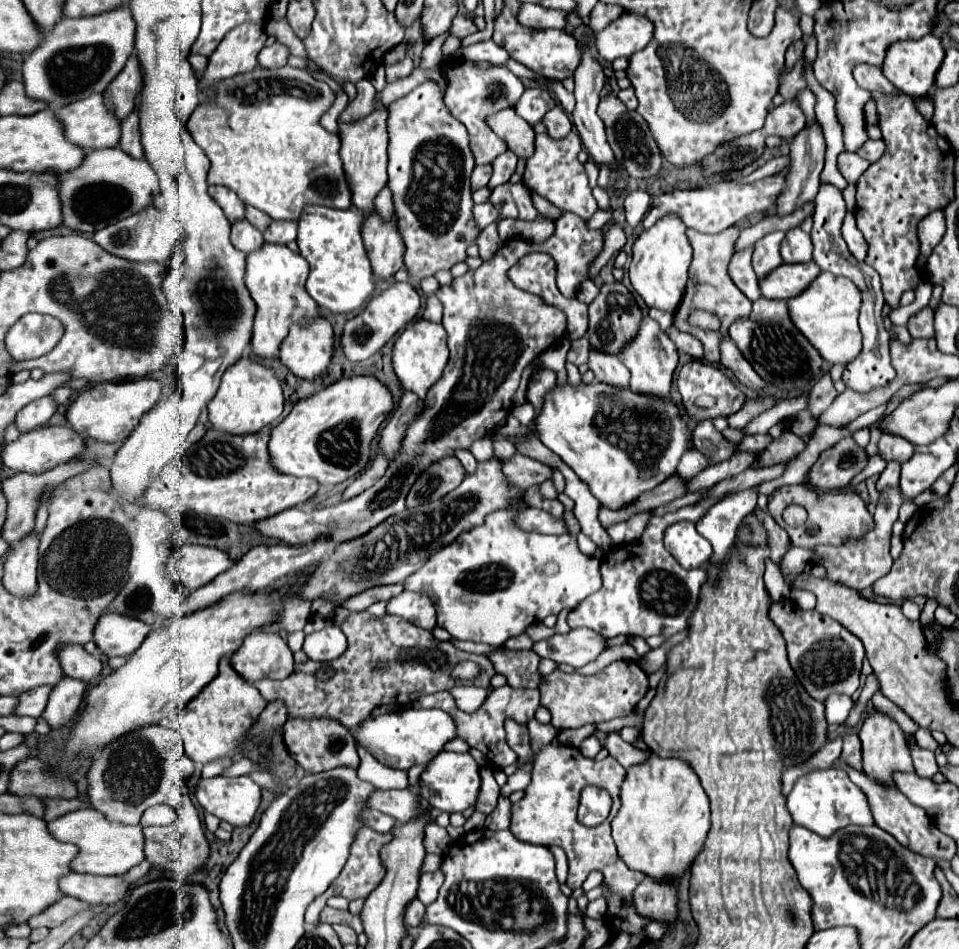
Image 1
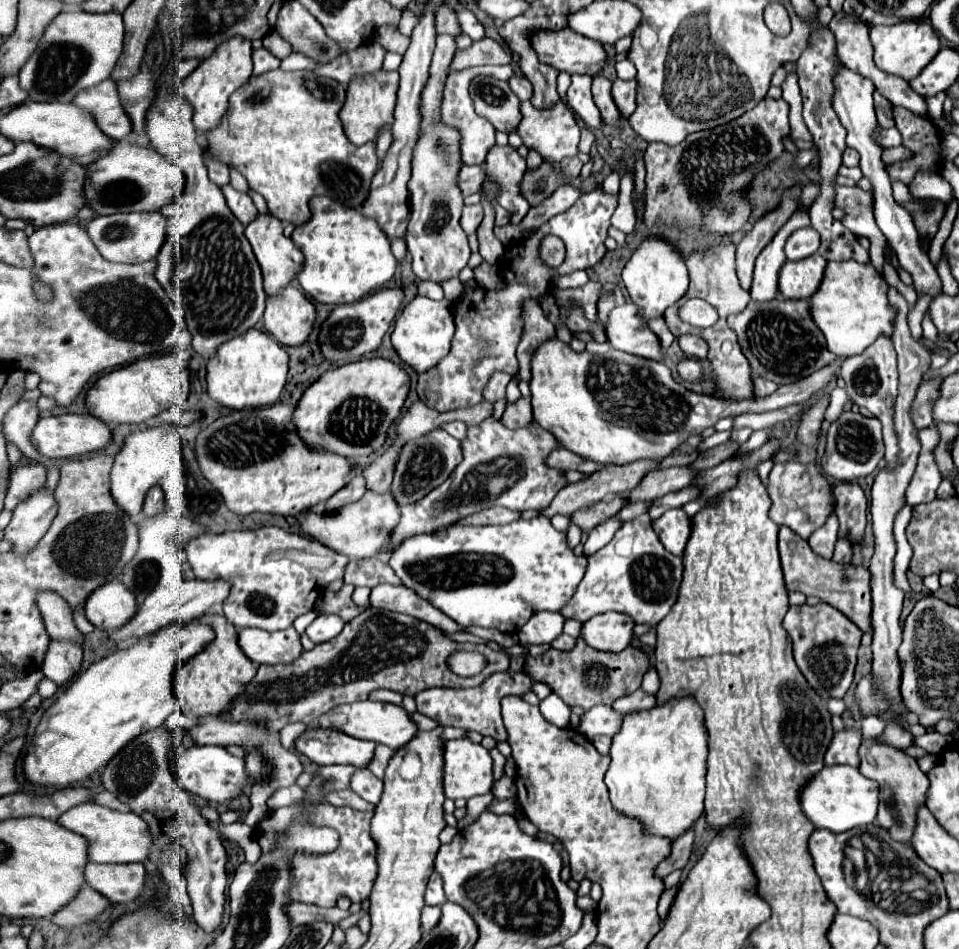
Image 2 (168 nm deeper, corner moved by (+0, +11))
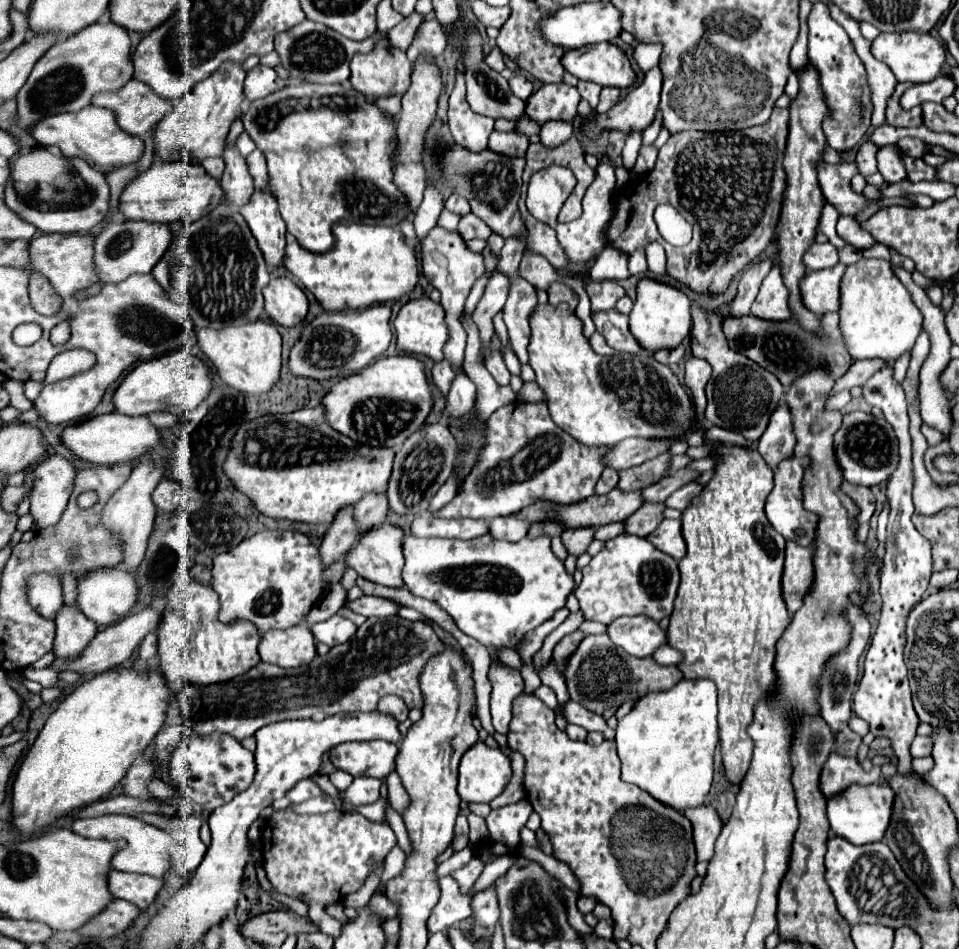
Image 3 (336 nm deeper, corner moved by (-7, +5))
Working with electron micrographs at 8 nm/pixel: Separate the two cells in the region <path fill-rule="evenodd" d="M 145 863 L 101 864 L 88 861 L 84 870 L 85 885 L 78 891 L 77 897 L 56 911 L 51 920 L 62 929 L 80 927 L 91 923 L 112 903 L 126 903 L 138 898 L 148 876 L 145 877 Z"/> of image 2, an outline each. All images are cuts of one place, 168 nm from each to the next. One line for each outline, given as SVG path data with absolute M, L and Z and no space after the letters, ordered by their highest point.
M88 861L85 883L112 903L126 903L138 898L148 876L145 863L101 864Z
M85 883L81 891L78 891L77 897L66 903L61 910L56 911L51 920L62 929L80 927L95 921L111 904L112 902L106 896Z

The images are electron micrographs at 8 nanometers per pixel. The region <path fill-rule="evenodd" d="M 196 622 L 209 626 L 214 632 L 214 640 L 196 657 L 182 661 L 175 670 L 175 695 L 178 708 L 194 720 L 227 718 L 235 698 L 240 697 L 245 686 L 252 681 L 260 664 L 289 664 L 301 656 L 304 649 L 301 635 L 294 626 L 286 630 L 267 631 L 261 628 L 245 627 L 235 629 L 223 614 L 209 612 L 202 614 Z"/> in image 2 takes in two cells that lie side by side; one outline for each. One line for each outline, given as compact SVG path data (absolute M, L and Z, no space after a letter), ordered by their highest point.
M209 612L202 614L196 622L209 626L214 632L214 640L209 642L206 649L196 654L196 657L182 661L175 670L175 695L178 708L187 717L194 720L227 718L228 711L235 698L240 697L245 686L252 681L257 671L257 666L241 650L238 643L238 629L230 624L223 614Z
M294 626L277 631L254 627L238 629L238 643L241 650L256 666L289 664L297 660L304 651L301 635Z

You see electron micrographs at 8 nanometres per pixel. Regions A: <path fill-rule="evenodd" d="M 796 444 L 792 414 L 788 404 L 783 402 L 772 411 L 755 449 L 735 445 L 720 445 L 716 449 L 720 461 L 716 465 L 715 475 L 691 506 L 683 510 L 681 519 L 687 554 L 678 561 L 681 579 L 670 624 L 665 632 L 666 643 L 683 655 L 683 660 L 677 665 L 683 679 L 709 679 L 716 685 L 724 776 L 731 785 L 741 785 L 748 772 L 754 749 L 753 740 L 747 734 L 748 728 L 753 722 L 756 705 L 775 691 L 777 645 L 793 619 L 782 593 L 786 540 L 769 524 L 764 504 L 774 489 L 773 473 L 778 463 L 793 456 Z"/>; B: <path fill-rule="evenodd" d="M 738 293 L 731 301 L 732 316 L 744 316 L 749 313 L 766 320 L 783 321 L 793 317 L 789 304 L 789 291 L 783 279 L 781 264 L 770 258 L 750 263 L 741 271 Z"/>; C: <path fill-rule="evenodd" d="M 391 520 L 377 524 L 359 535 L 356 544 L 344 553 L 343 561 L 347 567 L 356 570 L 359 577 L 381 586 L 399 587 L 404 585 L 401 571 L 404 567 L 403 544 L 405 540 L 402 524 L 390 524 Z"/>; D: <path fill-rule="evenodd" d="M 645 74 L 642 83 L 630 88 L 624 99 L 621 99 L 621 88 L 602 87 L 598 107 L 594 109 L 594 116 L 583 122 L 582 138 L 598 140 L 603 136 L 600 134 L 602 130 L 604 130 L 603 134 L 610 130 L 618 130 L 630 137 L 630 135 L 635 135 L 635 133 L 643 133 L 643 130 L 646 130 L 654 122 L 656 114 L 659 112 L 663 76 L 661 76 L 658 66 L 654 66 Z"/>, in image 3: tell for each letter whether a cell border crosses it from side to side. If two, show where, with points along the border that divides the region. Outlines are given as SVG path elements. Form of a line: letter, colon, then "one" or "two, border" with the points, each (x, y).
A: two, border (756, 448), (756, 451), (773, 472)
B: two, border (774, 260), (749, 307), (750, 312)
C: one
D: two, border (620, 98), (605, 112), (594, 112)

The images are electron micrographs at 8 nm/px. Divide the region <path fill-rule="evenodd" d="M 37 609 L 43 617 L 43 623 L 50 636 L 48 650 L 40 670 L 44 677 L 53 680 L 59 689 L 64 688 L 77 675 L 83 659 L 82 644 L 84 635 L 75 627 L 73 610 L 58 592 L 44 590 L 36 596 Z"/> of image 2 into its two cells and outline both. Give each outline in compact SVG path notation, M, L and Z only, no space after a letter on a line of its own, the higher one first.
M41 591L36 596L36 604L50 639L83 644L84 635L75 627L73 610L58 592Z
M50 639L40 670L61 689L77 675L82 659L82 645Z

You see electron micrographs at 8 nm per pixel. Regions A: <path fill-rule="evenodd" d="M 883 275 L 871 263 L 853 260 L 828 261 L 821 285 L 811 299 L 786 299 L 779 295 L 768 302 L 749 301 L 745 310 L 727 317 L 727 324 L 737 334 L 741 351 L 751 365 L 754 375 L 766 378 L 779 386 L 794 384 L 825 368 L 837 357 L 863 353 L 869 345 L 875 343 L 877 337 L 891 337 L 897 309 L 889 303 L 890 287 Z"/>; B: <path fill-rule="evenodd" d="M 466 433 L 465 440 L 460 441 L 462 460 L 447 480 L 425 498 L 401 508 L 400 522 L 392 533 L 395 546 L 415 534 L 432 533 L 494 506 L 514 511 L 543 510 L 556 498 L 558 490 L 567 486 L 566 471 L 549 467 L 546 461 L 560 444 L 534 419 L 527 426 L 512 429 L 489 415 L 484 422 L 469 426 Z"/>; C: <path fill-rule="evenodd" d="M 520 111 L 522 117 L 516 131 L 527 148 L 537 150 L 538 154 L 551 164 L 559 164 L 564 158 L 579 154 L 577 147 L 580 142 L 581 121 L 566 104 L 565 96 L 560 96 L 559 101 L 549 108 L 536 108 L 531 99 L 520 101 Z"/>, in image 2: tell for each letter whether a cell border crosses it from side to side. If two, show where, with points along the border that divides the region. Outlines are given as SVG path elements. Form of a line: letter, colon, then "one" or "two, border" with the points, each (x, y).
A: two, border (809, 300), (812, 319), (823, 334), (826, 347), (838, 356)
B: one
C: one

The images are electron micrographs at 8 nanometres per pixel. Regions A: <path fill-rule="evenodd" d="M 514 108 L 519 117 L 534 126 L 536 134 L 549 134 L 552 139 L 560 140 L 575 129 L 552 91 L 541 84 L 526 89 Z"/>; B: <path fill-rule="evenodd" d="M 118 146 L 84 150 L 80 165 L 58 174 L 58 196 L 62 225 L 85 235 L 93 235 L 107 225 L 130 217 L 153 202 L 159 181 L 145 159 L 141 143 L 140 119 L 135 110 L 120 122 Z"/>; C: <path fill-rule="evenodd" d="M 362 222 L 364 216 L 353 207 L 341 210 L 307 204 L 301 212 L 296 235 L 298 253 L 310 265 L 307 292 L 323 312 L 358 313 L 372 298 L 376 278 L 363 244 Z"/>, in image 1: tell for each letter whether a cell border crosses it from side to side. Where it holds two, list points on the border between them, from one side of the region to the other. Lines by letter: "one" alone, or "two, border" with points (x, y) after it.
A: two, border (558, 104), (554, 105), (540, 121), (533, 125)
B: two, border (118, 146), (135, 158), (144, 158)
C: one

